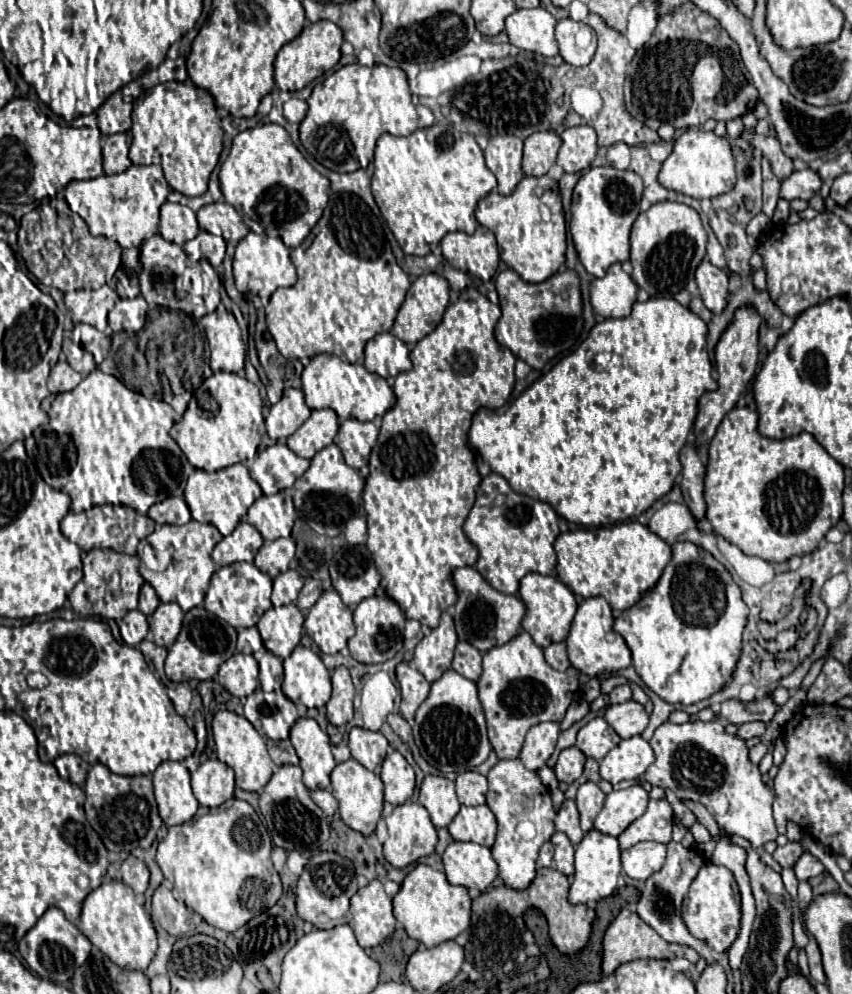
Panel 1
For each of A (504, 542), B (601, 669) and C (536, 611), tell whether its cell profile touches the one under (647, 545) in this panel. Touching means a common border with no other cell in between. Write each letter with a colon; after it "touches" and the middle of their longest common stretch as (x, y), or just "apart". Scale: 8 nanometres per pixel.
A: touches (555, 551)
B: touches (604, 599)
C: touches (566, 585)

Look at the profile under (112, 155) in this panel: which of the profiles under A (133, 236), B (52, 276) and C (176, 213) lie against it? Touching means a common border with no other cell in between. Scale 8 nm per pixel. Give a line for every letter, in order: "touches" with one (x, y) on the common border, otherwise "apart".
A: touches (118, 173)
B: apart
C: apart

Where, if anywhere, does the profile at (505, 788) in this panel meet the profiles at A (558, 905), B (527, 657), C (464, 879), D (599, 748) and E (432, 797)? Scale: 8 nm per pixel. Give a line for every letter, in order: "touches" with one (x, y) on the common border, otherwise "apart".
A: touches (532, 880)
B: touches (509, 758)
C: touches (494, 861)
D: apart
E: apart

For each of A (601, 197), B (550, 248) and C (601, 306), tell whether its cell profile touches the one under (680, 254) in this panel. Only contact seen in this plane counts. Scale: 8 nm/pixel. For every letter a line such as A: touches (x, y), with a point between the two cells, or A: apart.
A: touches (629, 237)
B: apart
C: touches (633, 279)

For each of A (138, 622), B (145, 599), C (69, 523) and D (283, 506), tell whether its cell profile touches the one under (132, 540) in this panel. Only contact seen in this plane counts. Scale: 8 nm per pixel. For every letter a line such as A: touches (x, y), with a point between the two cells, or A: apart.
A: apart
B: apart
C: touches (83, 527)
D: apart

